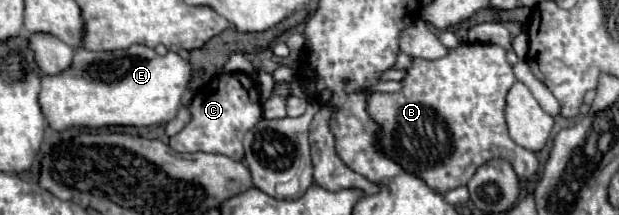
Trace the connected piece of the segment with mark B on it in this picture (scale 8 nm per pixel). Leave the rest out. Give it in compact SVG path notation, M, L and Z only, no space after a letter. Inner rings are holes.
M461 43L457 49L451 49L447 57L437 61L415 59L407 69L403 89L399 93L373 93L367 105L367 111L381 125L381 145L383 151L403 165L403 169L421 177L429 187L439 193L447 193L459 185L467 185L473 173L487 163L489 159L501 157L513 163L515 173L521 181L527 181L539 169L539 159L535 151L519 147L507 133L503 107L507 89L515 83L511 65L505 59L505 49L499 45L481 45L481 43Z

